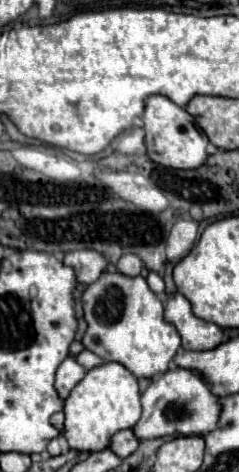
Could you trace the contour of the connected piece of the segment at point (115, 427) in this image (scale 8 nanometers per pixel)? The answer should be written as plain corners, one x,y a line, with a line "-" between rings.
104,363
86,373
64,403
64,437
80,453
104,451
118,431
132,429
140,419
140,393
136,377
120,363

